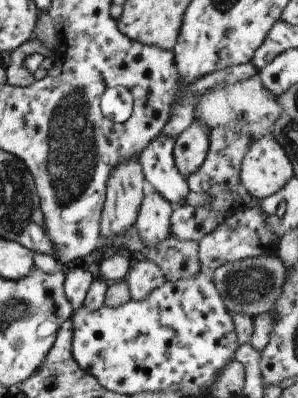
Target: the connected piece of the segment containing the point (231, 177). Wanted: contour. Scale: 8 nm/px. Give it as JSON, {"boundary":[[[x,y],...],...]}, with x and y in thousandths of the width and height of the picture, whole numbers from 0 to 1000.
{"boundary":[[[866,183],[842,196],[779,214],[742,214],[661,239],[654,266],[668,266],[661,299],[674,317],[708,322],[701,372],[685,410],[648,440],[628,445],[638,477],[658,485],[721,487],[721,482],[782,482],[809,490],[789,528],[815,525],[842,508],[842,487],[826,482],[805,455],[805,417],[839,362],[913,327],[946,271],[933,249],[876,206]]]}

